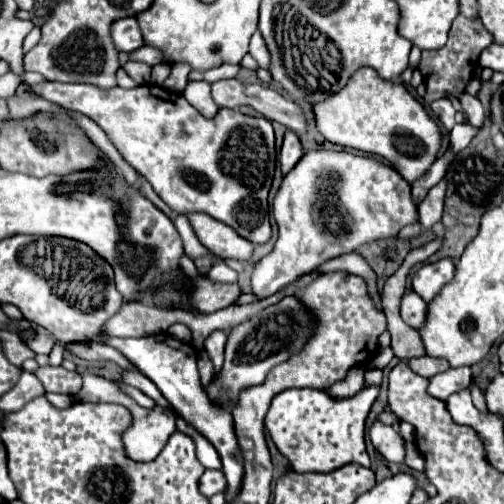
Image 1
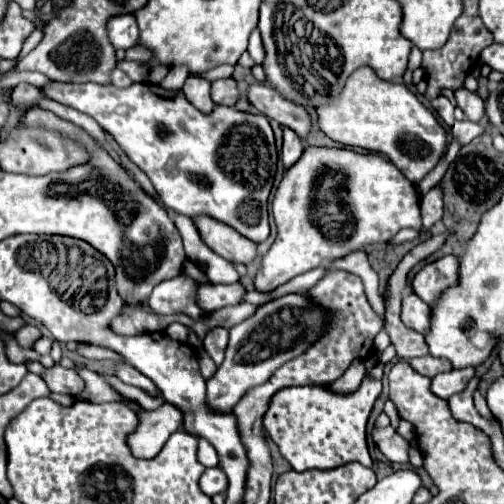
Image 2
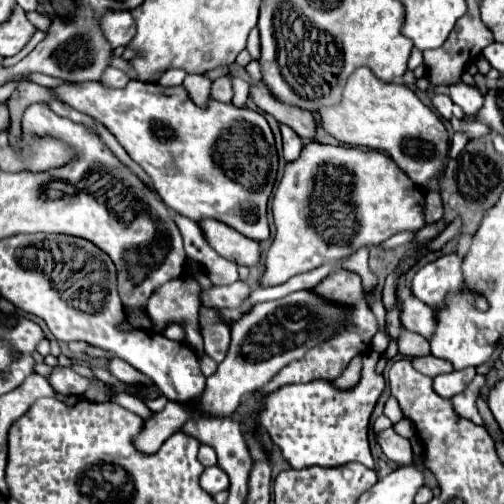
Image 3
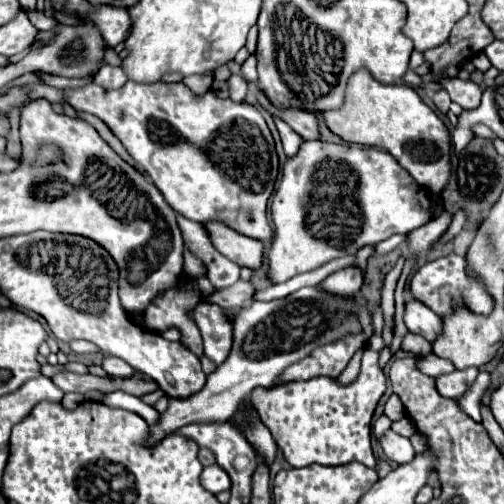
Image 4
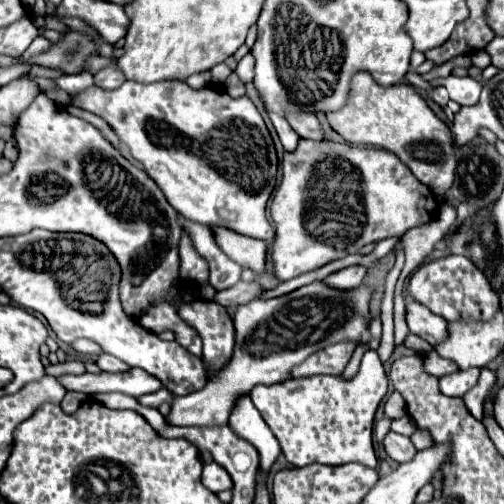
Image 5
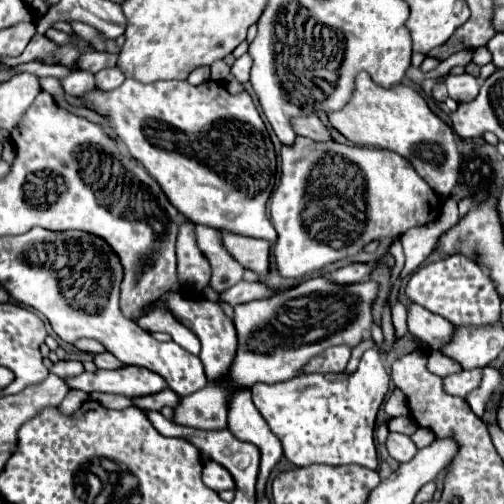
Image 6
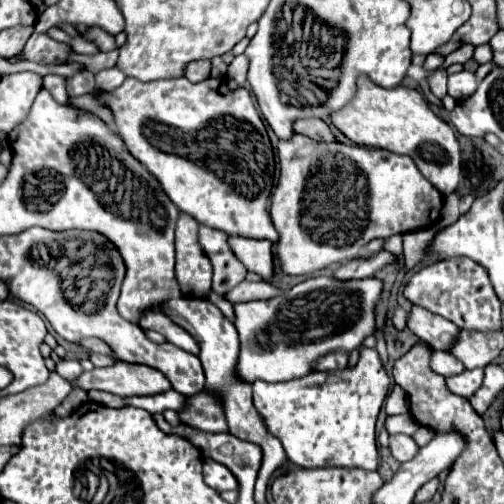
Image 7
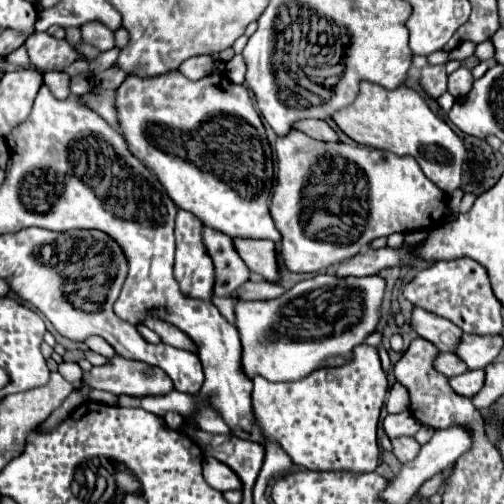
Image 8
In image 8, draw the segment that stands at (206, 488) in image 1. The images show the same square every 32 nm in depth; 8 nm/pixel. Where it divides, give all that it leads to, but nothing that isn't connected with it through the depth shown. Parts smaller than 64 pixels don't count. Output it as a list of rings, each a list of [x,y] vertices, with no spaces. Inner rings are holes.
[[[216,458],[204,460],[204,478],[214,490],[220,492],[242,490],[242,480],[236,476],[236,472],[232,472],[232,468],[228,468],[226,464],[220,464],[220,460]]]

